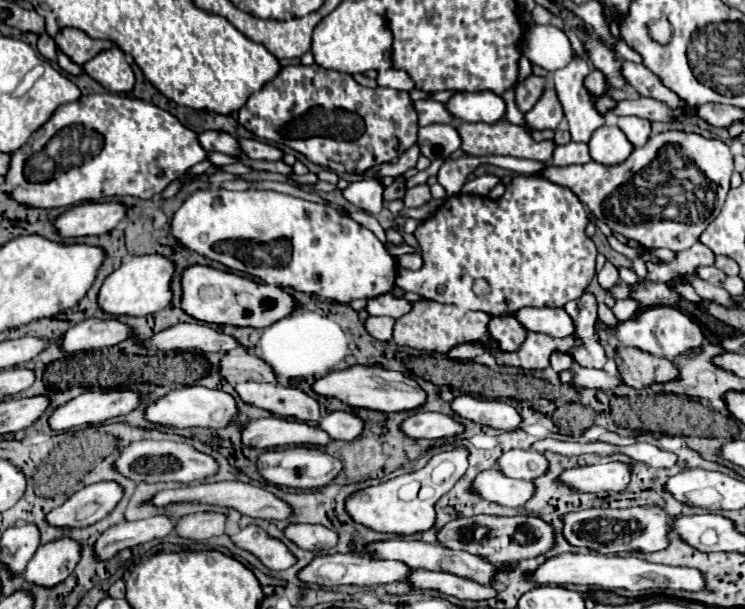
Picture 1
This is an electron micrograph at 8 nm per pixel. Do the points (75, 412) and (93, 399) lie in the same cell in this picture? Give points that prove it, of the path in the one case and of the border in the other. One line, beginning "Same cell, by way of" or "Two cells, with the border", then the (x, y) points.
Same cell, by way of (86, 411)

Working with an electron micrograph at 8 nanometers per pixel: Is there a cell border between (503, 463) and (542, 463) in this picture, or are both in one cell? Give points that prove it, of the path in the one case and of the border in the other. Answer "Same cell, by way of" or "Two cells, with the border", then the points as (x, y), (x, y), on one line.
Same cell, by way of (536, 458)

